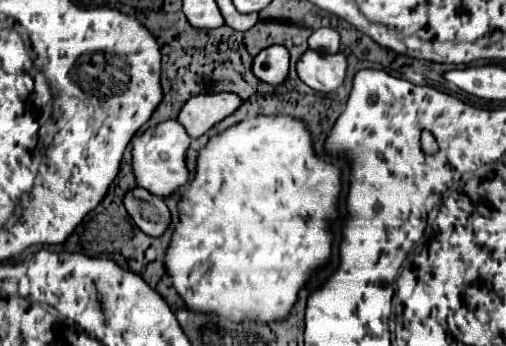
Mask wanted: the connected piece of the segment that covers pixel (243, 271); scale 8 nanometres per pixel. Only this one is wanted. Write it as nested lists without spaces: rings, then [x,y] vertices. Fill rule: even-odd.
[[[256,115],[250,121],[242,121],[234,127],[230,127],[222,135],[208,141],[208,145],[202,149],[202,153],[198,157],[196,177],[194,177],[192,185],[188,187],[184,199],[180,201],[180,225],[174,231],[174,237],[170,241],[170,247],[168,247],[168,253],[166,253],[166,269],[170,271],[170,277],[172,277],[172,283],[174,283],[176,291],[180,293],[184,303],[190,305],[190,309],[196,309],[196,311],[202,311],[202,313],[218,313],[222,317],[230,317],[232,321],[242,321],[244,317],[248,317],[248,319],[254,319],[254,321],[260,321],[260,323],[270,323],[270,321],[286,317],[286,313],[292,309],[302,285],[330,257],[332,235],[330,235],[328,227],[330,227],[332,219],[336,217],[338,193],[340,193],[340,167],[332,165],[330,161],[326,161],[322,157],[316,157],[312,153],[310,129],[306,129],[306,125],[302,125],[302,121],[298,121],[296,117]],[[304,247],[308,247],[308,249],[312,247],[314,251],[312,253],[308,251],[308,255],[304,255],[306,253]],[[292,265],[296,265],[296,269],[300,269],[302,275],[300,273],[298,275],[292,275],[292,273],[288,275],[288,271],[292,271]]]

